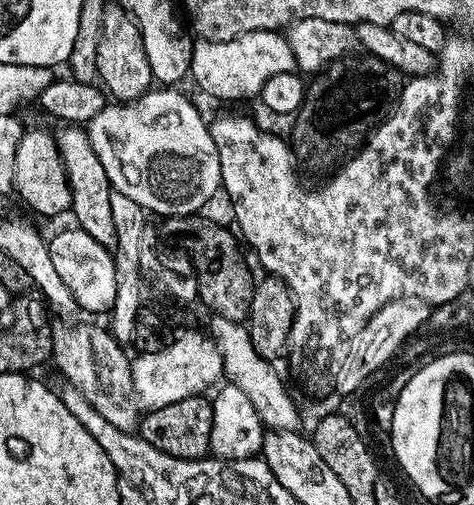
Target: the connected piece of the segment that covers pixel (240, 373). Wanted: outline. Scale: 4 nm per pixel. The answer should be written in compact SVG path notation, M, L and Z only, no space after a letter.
M212 314L210 316L209 335L218 347L222 357L224 378L234 388L239 389L247 395L253 404L264 426L268 430L293 430L297 431L300 426L301 417L297 407L289 395L282 379L275 375L272 364L257 354L249 339L246 326L242 322L225 319L224 316Z

